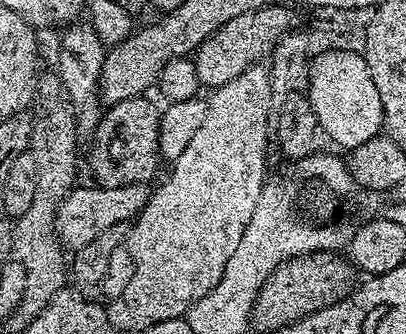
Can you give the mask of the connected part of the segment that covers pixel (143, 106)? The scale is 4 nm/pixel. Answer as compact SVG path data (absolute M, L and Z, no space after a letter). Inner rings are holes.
M141 95L113 101L103 110L92 137L92 150L88 153L88 165L92 168L92 177L102 189L143 185L151 182L156 173L156 164L161 164L160 155L160 118L161 106L147 101Z

